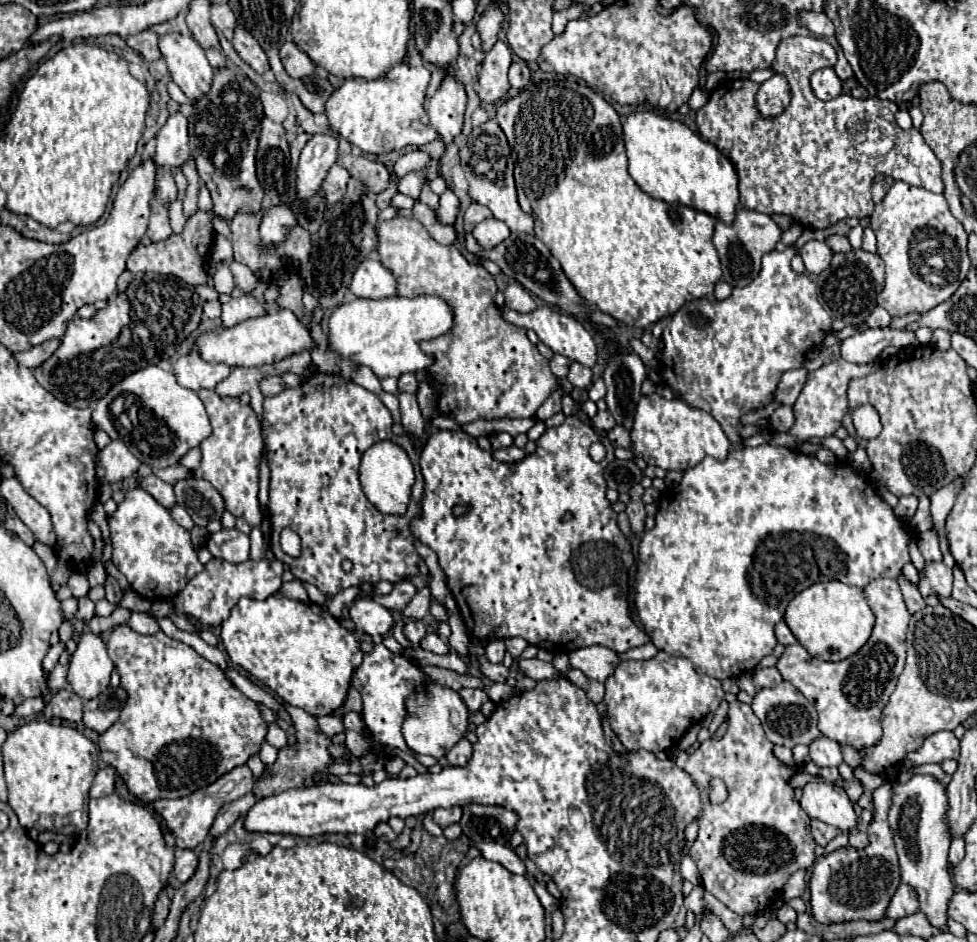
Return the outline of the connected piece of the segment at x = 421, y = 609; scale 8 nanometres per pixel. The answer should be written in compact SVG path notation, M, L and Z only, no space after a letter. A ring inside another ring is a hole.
M423 587L403 609L403 615L409 619L421 619L429 613L429 601L431 601L431 591L429 587Z

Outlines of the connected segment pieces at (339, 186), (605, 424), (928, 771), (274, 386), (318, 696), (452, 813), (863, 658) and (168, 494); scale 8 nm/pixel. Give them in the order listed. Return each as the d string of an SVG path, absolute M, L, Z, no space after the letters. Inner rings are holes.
M333 165L329 169L329 173L327 173L327 177L325 177L323 185L321 185L321 189L325 191L325 199L327 199L329 205L335 205L335 203L339 203L343 199L349 179L351 179L351 175L349 175L349 171L345 167Z
M599 411L599 413L595 415L595 419L593 419L593 427L595 427L597 433L611 431L611 429L615 427L615 421L613 421L611 413L607 413L607 411Z
M925 764L913 770L914 774L933 775L943 785L947 785L951 780L951 776L945 773L939 764Z
M265 377L265 379L259 383L259 387L261 387L261 393L263 393L265 397L271 397L271 395L279 393L285 385L283 385L281 377Z
M275 593L263 601L247 597L239 599L231 609L231 615L221 623L221 641L229 653L231 663L243 667L253 675L255 681L269 687L285 705L301 707L313 717L331 715L343 705L347 689L351 685L351 677L363 661L357 637L347 631L327 609L315 603L293 601L281 593Z
M449 807L449 809L435 809L433 811L433 821L441 829L445 829L453 823L459 823L459 819L461 819L461 807Z
M891 579L871 581L871 585L867 585L865 589L865 597L877 621L869 641L855 655L837 663L827 663L823 659L811 657L805 651L805 647L795 643L785 647L777 663L777 669L783 675L783 679L795 685L817 709L819 731L825 737L837 741L839 745L849 745L857 751L875 747L883 735L881 713L897 685L897 677L903 671L907 649L905 633L911 617L901 597L897 581Z
M141 465L137 473L141 477L141 487L147 489L147 493L151 493L157 503L161 503L165 509L175 507L177 499L175 499L175 491L173 491L173 485L171 483L165 483L165 481L157 479L153 475L153 471L149 467L145 467L145 465Z

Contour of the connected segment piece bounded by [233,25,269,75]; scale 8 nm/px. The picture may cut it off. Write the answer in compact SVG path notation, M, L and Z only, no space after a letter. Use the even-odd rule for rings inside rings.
M241 25L235 27L235 37L233 37L233 47L239 53L239 57L251 65L259 75L263 75L265 71L269 71L269 61L267 55L263 53L263 49L259 47L259 43L251 37L251 33L247 33L247 29L243 29Z

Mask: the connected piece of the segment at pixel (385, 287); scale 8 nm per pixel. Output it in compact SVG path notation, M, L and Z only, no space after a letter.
M371 255L357 267L355 277L351 281L351 293L355 297L371 297L371 299L393 297L397 295L397 279L387 267L381 265L377 257Z

